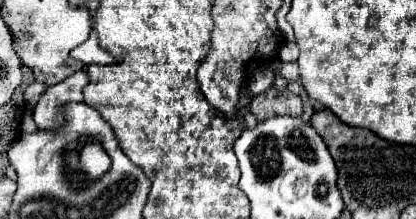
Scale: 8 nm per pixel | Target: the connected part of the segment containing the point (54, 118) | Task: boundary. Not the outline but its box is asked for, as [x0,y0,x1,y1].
[34,72,88,130]

